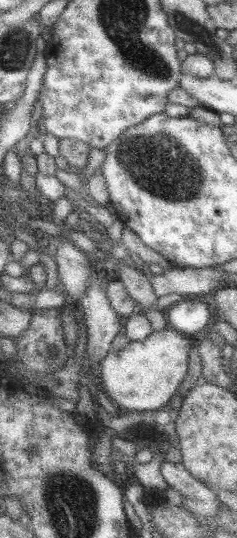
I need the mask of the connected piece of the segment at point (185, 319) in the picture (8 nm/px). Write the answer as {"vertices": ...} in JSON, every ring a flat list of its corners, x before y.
{"vertices":[[190,297,172,305,167,313,170,327,188,336,209,330,214,320,206,303,190,300]]}

